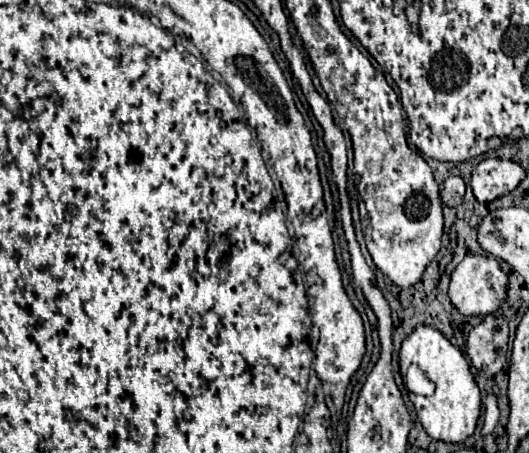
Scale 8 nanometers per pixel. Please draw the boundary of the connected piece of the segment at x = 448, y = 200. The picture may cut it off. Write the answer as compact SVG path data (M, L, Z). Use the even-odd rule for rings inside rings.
M460 176L446 178L446 182L440 190L440 196L446 206L460 206L462 198L464 198L464 180Z

